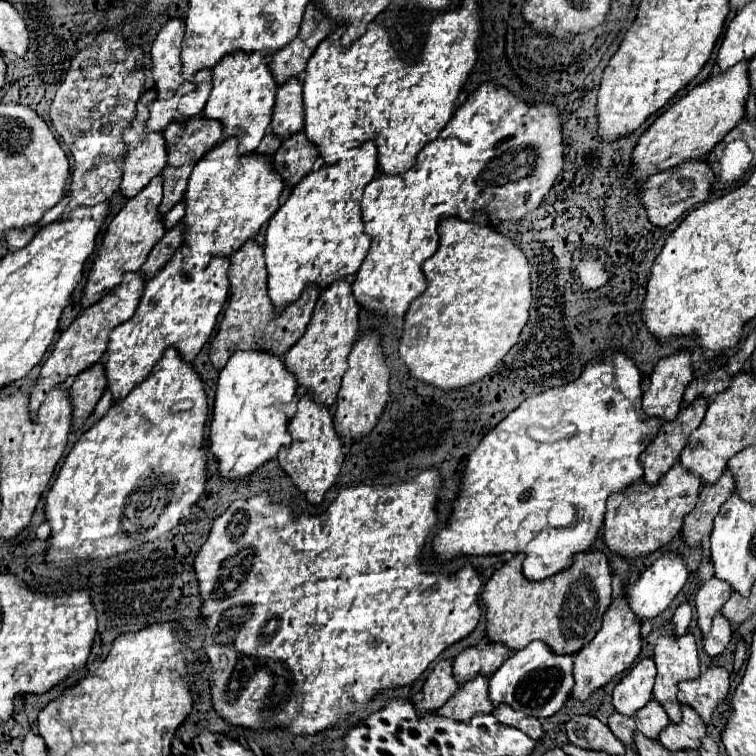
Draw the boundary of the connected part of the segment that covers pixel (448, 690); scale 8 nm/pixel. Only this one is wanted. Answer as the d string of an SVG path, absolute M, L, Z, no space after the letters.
M451 659L439 661L435 665L435 669L429 673L429 677L427 677L427 681L423 685L423 699L415 703L419 713L439 709L459 689L459 683L457 683L457 679L453 675L451 665L453 665Z

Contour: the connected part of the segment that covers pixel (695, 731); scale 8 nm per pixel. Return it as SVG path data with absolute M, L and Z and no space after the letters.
M681 705L683 709L683 719L681 723L669 723L661 735L659 741L671 749L699 749L701 739L705 737L705 723L701 721L701 717L697 717L697 713L693 713L693 709L689 709L689 705Z

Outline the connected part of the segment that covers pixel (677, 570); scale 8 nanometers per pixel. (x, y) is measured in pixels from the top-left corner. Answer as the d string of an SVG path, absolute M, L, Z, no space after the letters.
M663 551L627 591L635 615L645 621L663 613L685 585L687 563L677 551Z

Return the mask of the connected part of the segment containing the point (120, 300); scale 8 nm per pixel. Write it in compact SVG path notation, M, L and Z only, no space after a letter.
M135 271L135 273L125 273L123 275L123 281L121 285L117 285L115 289L111 289L101 301L93 303L91 307L83 309L79 317L73 319L73 323L61 333L59 341L55 343L51 355L47 357L47 361L43 363L43 369L41 369L41 377L37 377L37 383L33 385L31 389L31 401L29 401L29 411L31 411L31 417L35 419L37 415L37 409L39 405L43 403L43 399L47 397L47 393L57 385L57 383L65 383L69 381L69 377L75 377L77 373L81 373L83 369L91 367L93 363L101 361L105 349L107 349L107 343L109 343L109 333L121 325L123 321L131 319L137 305L139 305L139 299L143 295L143 289L145 289L145 277Z

